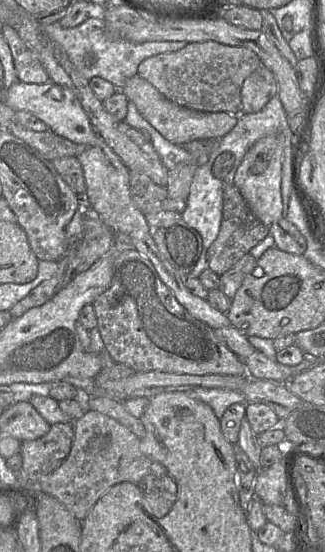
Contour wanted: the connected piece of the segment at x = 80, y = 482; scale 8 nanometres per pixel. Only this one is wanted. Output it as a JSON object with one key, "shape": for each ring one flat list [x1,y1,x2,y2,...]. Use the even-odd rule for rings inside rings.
{"shape":[[87,410,73,424,75,438,68,458,57,470,39,481,39,489,60,501,78,520,83,521,97,501,114,485,138,483,150,471,166,472,163,466,141,452,141,439,115,419]]}

